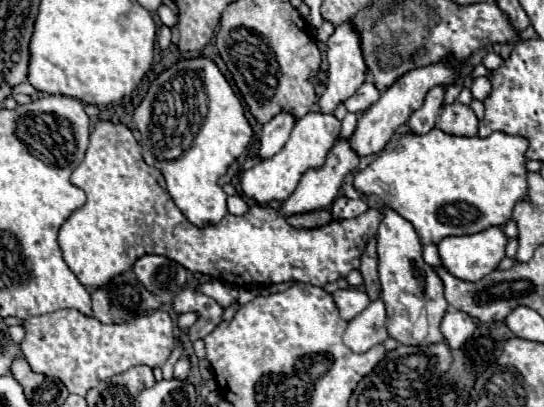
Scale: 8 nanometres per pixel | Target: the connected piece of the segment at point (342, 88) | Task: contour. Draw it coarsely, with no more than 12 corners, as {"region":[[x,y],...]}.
{"region":[[343,22],[327,40],[329,80],[319,110],[331,114],[367,80],[361,38]]}

